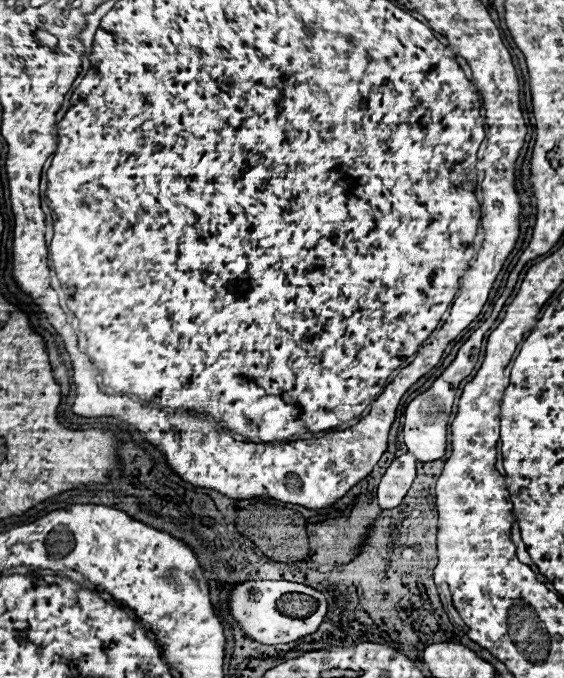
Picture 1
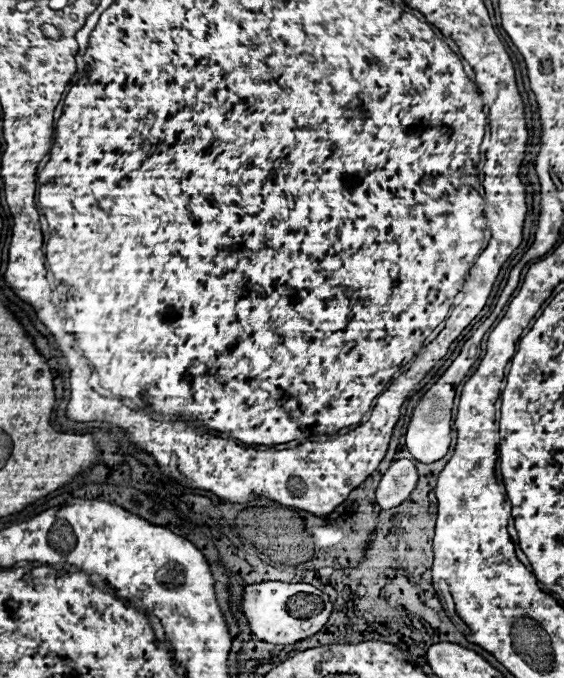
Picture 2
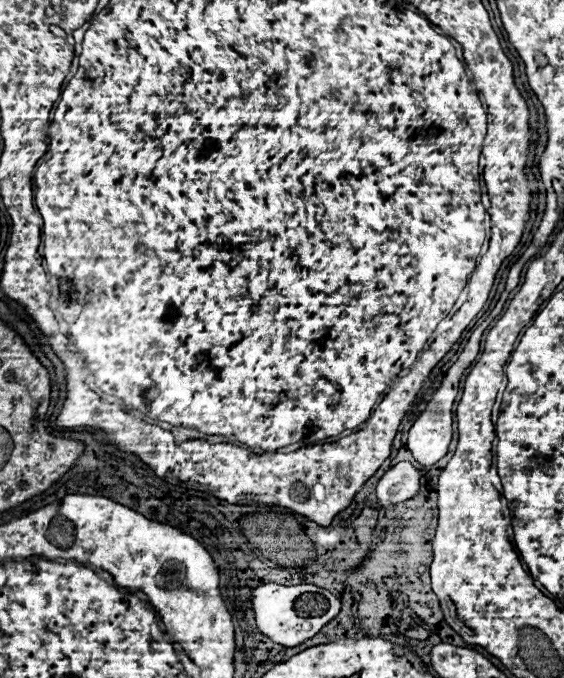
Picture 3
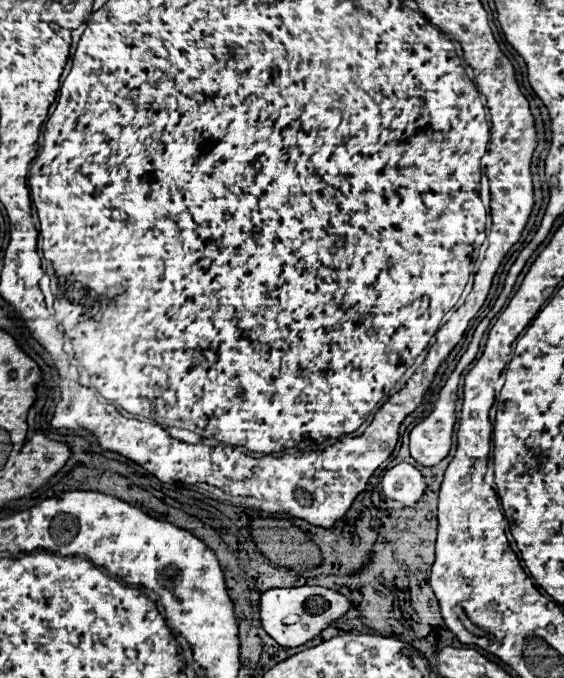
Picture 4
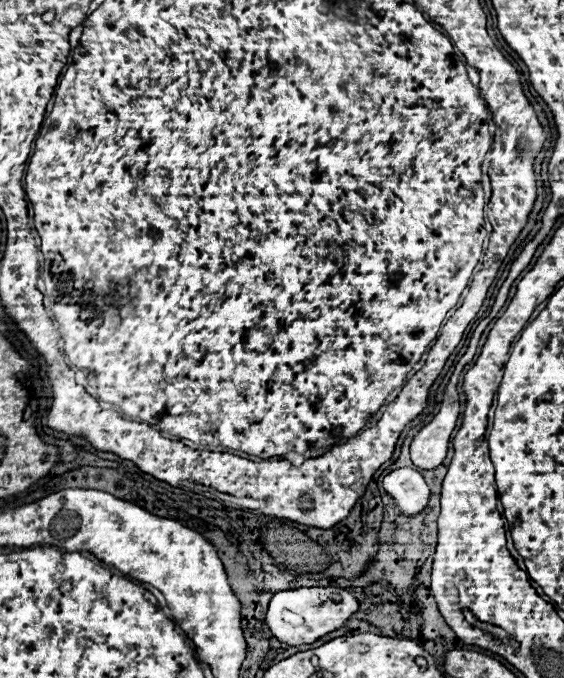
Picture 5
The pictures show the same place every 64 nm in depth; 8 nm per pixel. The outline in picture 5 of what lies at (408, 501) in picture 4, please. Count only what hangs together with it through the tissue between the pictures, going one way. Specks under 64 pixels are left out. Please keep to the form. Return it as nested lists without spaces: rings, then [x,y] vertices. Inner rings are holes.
[[[400,468],[384,478],[384,490],[396,500],[404,516],[420,514],[430,498],[430,488],[422,474],[412,468]]]

